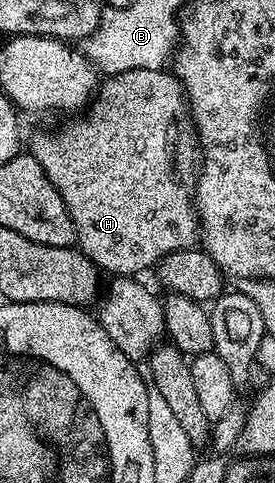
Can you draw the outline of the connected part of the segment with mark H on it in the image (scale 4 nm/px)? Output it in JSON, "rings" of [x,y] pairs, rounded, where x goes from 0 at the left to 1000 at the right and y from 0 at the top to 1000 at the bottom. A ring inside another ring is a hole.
{"rings":[[[502,141],[436,149],[433,155],[404,155],[367,174],[364,186],[338,199],[320,228],[258,246],[269,248],[258,255],[233,257],[215,271],[153,271],[142,280],[116,282],[113,288],[105,282],[102,313],[131,333],[145,333],[145,350],[160,350],[160,358],[175,366],[175,375],[189,375],[204,400],[218,400],[218,408],[247,433],[247,449],[262,449],[284,518],[316,528],[364,563],[389,571],[502,573],[513,571],[513,561],[531,561],[542,553],[545,559],[571,555],[578,540],[611,532],[611,524],[702,513],[727,495],[720,441],[705,433],[705,406],[698,402],[698,373],[709,369],[713,354],[709,348],[698,350],[676,340],[669,323],[647,321],[633,329],[633,296],[655,311],[676,313],[691,304],[691,294],[702,298],[713,288],[705,251],[691,244],[691,217],[676,201],[676,188],[662,180],[662,166],[604,143],[575,147],[567,143]]]}

